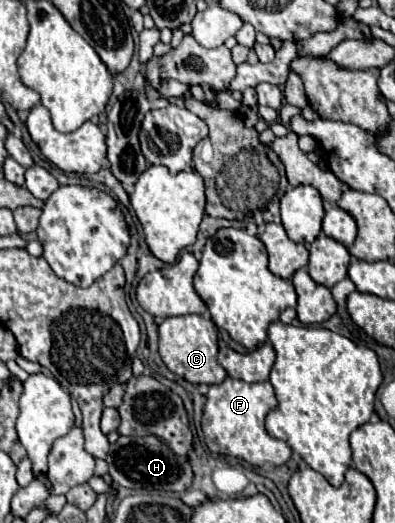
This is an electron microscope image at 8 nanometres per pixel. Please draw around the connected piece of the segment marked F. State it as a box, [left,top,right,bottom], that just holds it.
[203,377,291,467]

